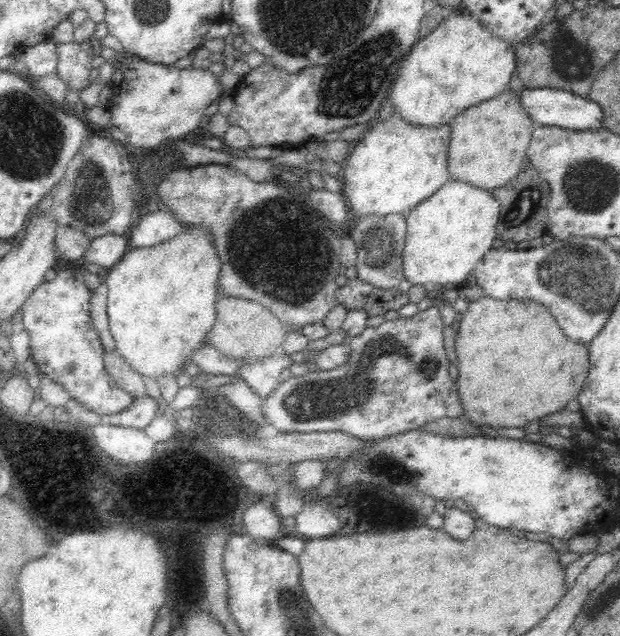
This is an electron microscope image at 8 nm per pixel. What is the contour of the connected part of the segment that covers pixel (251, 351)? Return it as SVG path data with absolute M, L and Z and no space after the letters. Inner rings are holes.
M221 296L215 304L215 325L209 330L206 343L211 344L219 353L245 360L261 359L273 355L282 345L289 328L264 305L247 299Z

